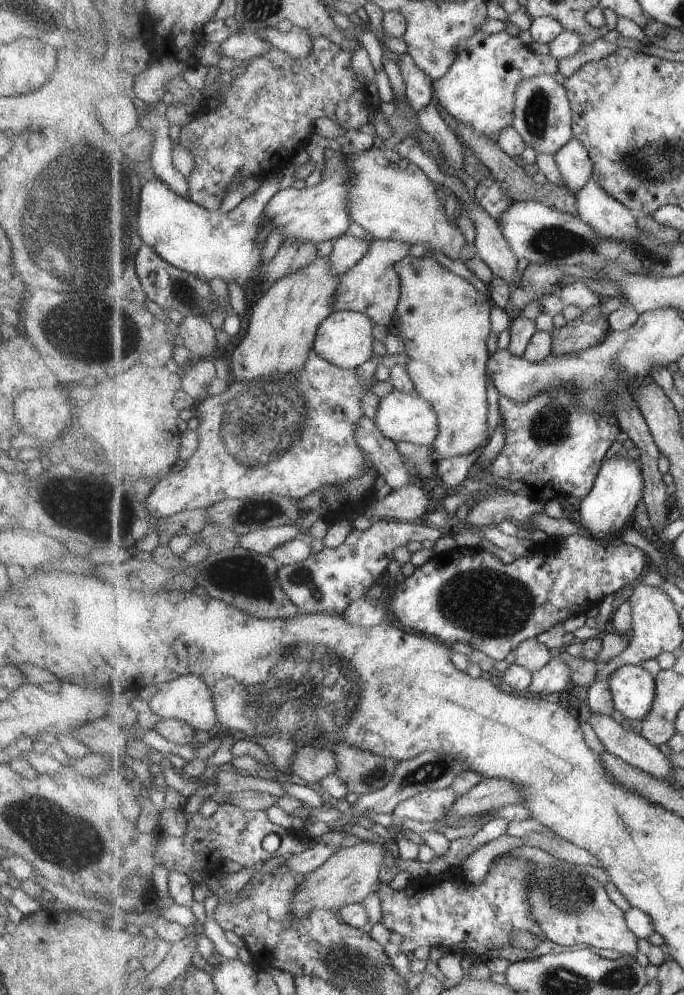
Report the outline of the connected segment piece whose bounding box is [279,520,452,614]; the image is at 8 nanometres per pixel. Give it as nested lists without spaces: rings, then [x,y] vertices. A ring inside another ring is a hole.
[[[374,520],[364,531],[352,529],[342,545],[334,549],[324,547],[322,551],[313,553],[299,564],[282,565],[279,568],[279,580],[287,598],[305,613],[343,614],[353,600],[364,597],[371,590],[371,586],[388,572],[397,548],[407,546],[411,542],[425,540],[436,542],[451,533],[452,530],[445,531],[432,527],[421,520],[418,522]]]

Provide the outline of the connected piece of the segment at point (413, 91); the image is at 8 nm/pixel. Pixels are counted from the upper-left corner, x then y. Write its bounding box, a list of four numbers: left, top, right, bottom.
[396,54,434,113]

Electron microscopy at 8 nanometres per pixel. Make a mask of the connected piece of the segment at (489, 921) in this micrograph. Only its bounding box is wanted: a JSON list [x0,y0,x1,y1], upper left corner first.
[379,854,564,963]

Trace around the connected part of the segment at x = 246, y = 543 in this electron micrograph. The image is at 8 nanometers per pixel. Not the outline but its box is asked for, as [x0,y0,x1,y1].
[239,525,301,555]

